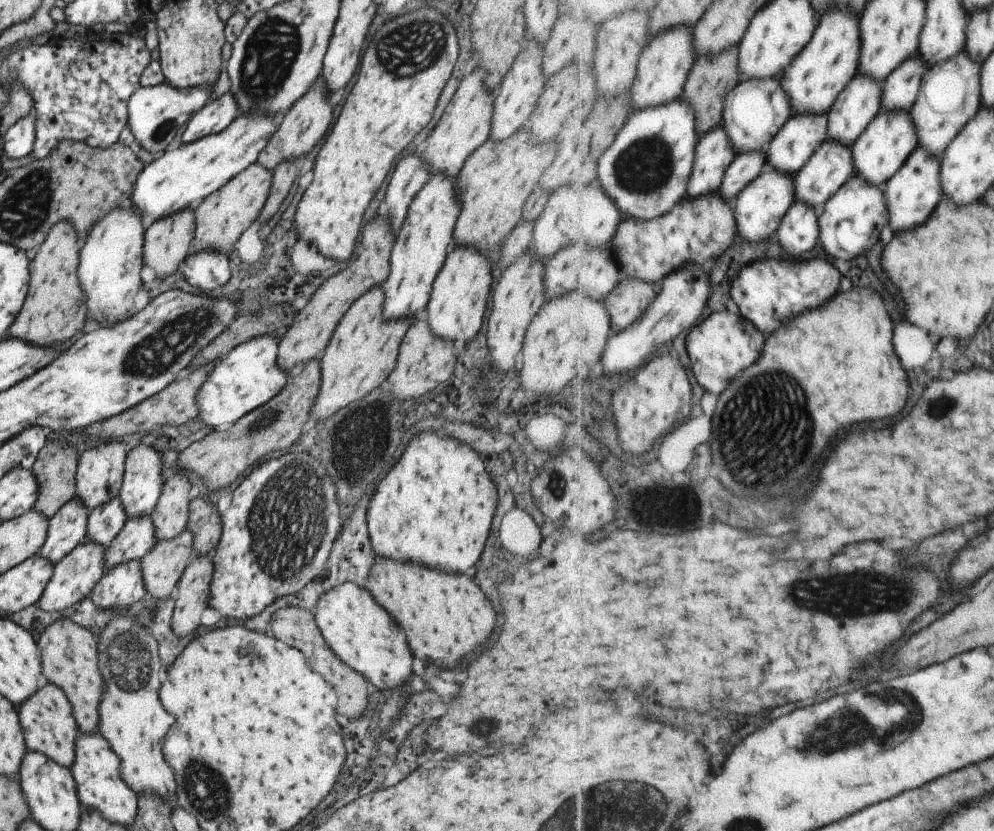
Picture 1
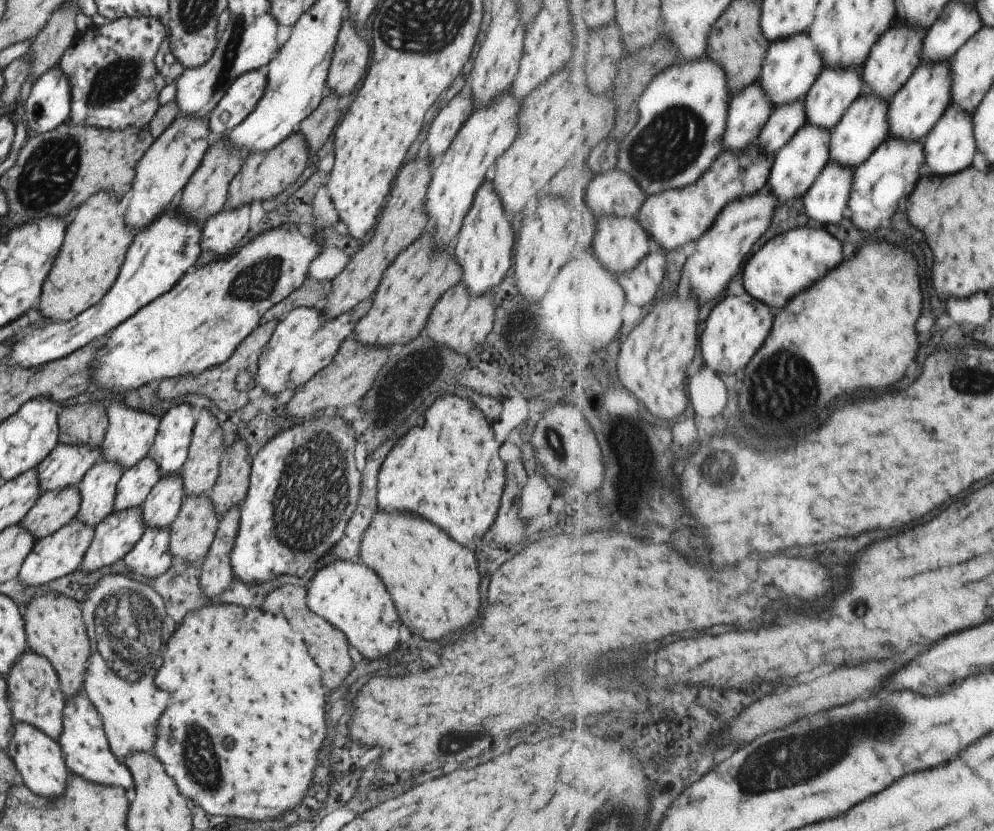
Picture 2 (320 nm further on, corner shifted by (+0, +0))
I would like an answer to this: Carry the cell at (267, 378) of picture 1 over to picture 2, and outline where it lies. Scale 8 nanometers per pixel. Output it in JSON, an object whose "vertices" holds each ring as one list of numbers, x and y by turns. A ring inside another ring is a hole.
{"vertices":[[373,296,367,297,365,301,358,302,353,308,334,316,332,319,327,318,324,312,320,311,321,308,319,306,295,307,293,310,290,310,279,320,273,334,271,334,267,344,263,347,258,358,256,372,252,376,251,387,260,385,263,388,263,393,272,395,281,392,281,390,287,390,287,388,295,391,297,386,306,383,316,372,319,372,331,362,341,342,352,336,352,330,356,322,369,310,372,298]]}

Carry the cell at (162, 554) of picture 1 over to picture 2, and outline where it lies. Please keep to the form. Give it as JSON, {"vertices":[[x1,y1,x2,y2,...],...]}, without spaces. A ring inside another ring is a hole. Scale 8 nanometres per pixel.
{"vertices":[[208,495,185,497,180,504,177,516,168,526,170,530,169,552,173,560,177,558,177,560,200,565,215,536,218,519,219,516,216,515]]}

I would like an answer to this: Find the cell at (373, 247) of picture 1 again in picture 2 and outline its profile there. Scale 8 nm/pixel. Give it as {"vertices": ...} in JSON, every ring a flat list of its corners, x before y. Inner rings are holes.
{"vertices":[[429,157,409,160,396,174,390,191,378,213,375,231,371,239,352,254,345,268,332,278,330,290,319,307,327,318,332,319,342,312,353,308,358,302,373,296,380,283,383,271,394,261,394,258,410,245,429,224,428,216,424,213,424,198,431,174,429,173]]}

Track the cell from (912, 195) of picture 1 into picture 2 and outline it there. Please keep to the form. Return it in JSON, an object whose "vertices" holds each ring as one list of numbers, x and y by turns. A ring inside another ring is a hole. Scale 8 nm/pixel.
{"vertices":[[952,103,942,116,942,120,935,125,935,128,925,138,926,166,925,173,931,175,955,174,965,168,969,168,977,156,974,116]]}

